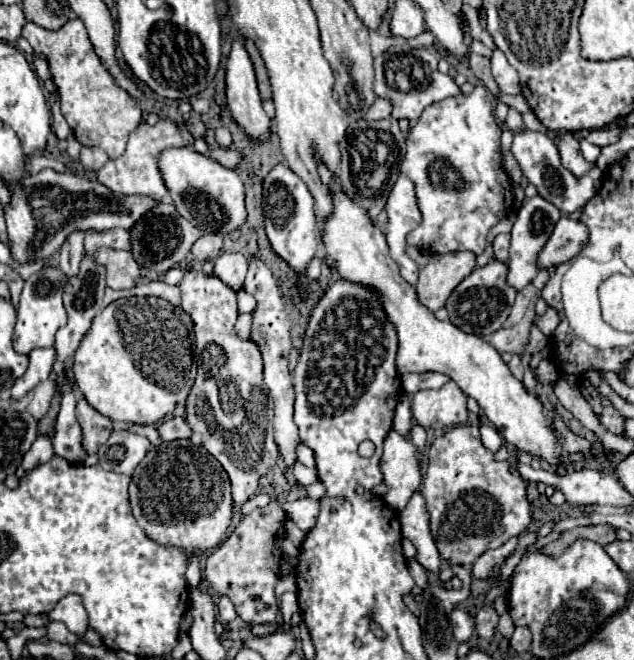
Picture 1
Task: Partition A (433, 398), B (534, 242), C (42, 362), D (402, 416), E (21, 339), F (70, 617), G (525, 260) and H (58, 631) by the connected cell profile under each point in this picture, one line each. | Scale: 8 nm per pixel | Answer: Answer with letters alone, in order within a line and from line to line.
A
B G
C
D
E
F
H

